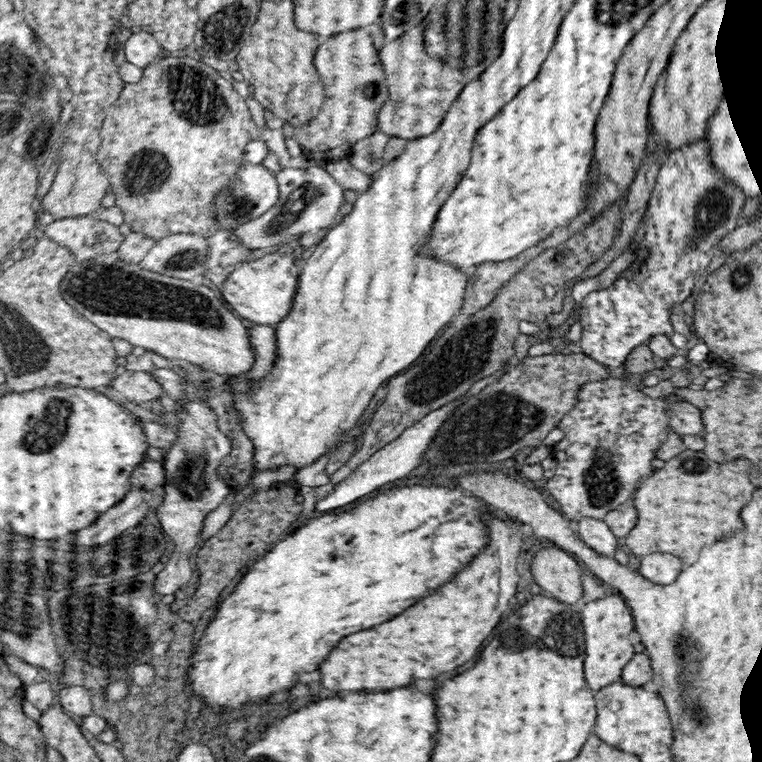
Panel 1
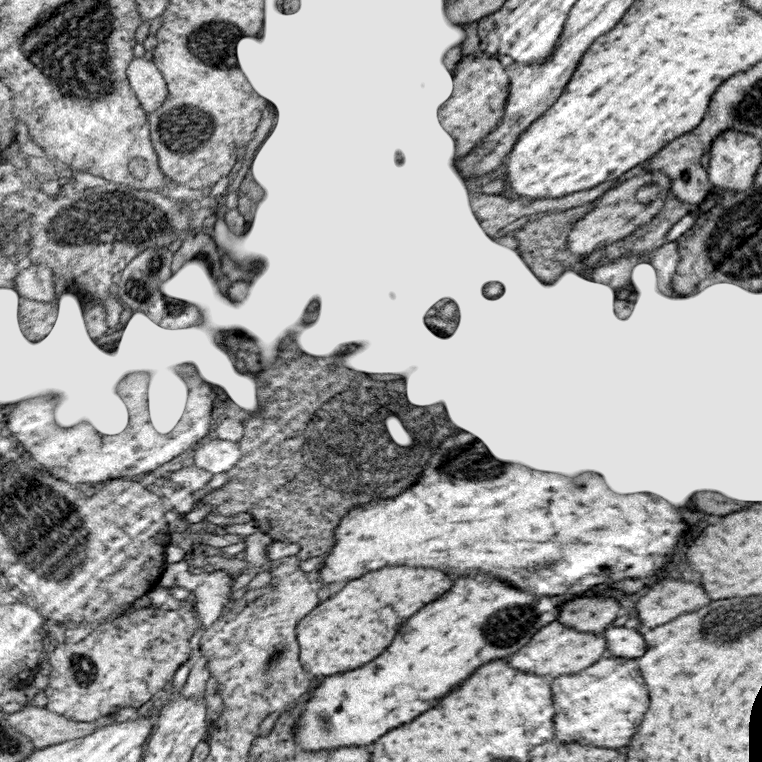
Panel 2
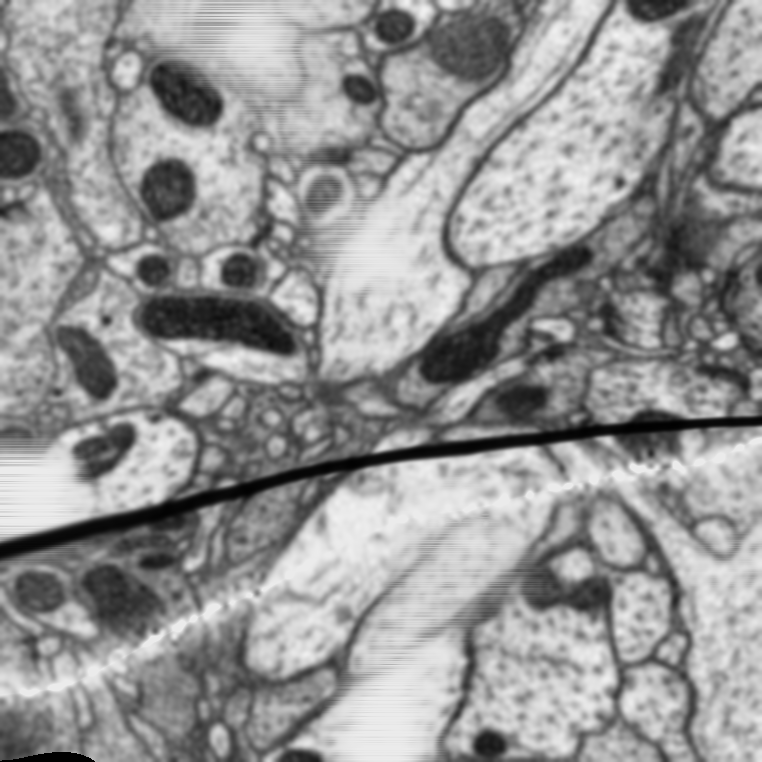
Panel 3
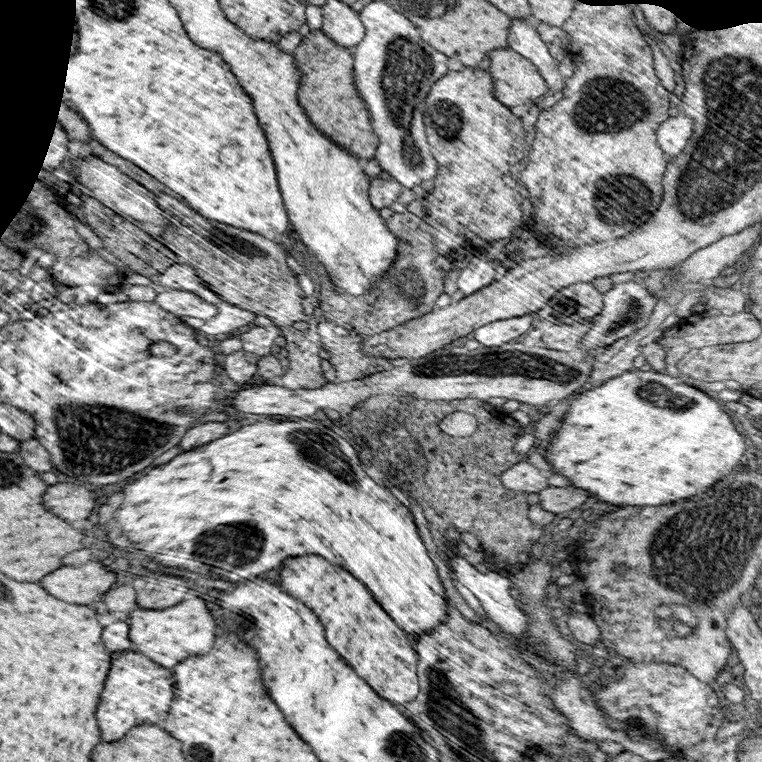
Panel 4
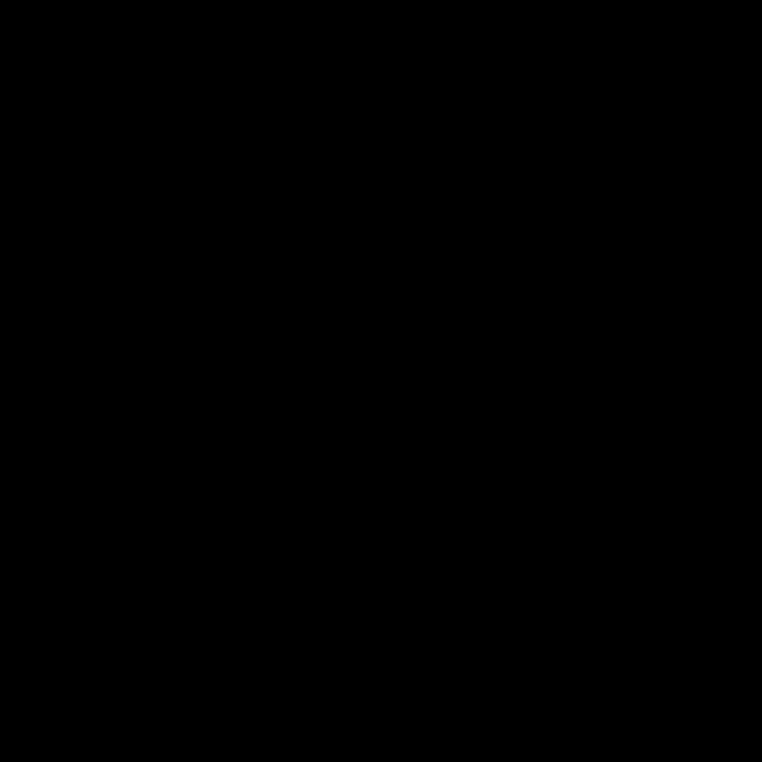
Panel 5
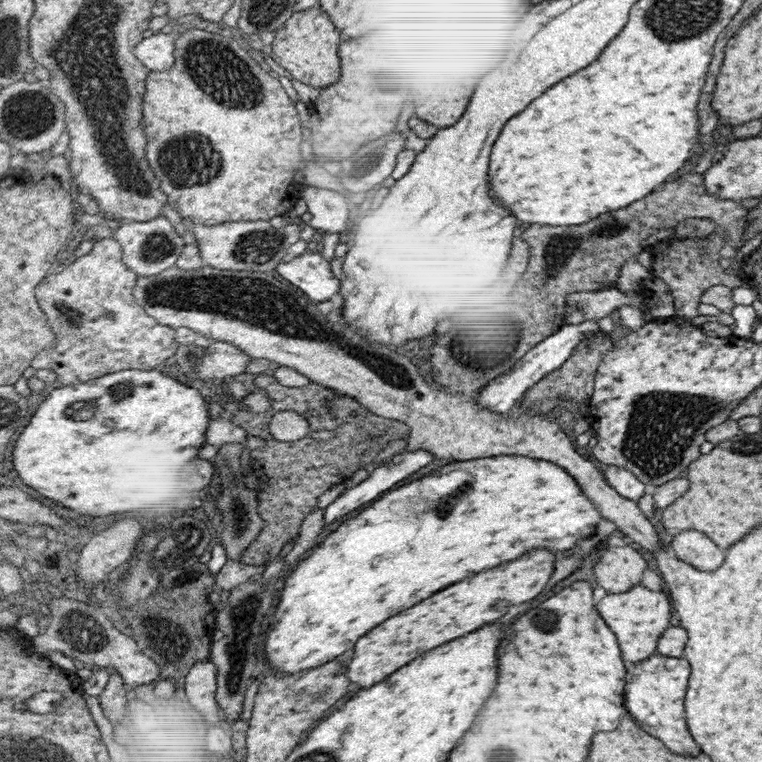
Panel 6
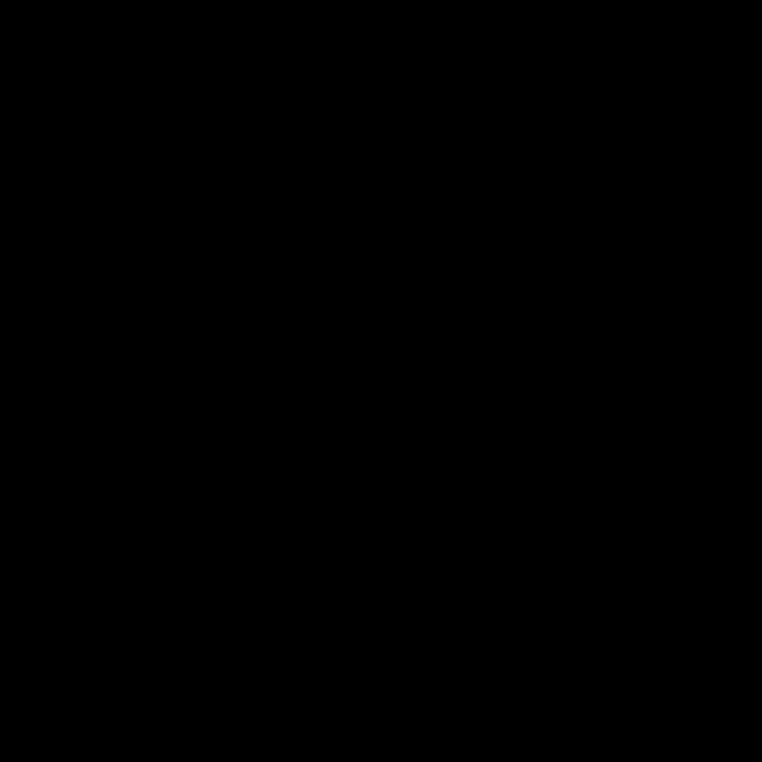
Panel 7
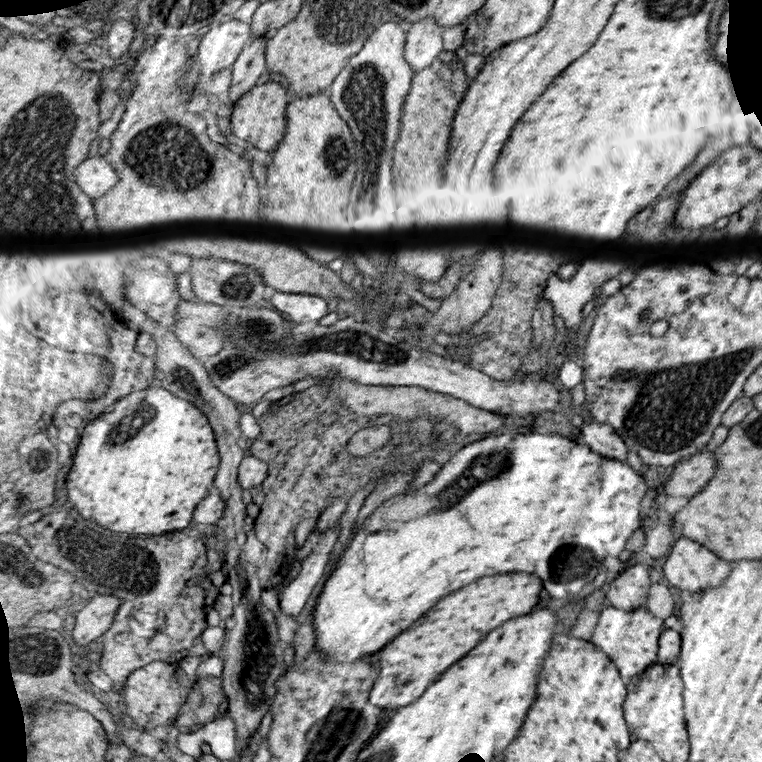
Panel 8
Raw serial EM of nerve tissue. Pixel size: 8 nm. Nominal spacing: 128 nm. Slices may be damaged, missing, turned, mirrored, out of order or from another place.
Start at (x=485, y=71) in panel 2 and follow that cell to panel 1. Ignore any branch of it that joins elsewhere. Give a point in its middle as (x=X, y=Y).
(x=442, y=52)

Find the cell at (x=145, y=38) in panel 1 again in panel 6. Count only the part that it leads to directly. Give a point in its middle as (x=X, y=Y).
(x=158, y=52)

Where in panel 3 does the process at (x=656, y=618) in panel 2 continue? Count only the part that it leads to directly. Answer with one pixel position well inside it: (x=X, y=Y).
(x=717, y=536)

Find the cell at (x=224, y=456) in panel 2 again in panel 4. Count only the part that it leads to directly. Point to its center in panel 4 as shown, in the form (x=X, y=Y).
(x=520, y=478)

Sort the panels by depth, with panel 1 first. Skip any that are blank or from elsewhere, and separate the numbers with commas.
1, 3, 6, 8, 4, 2

